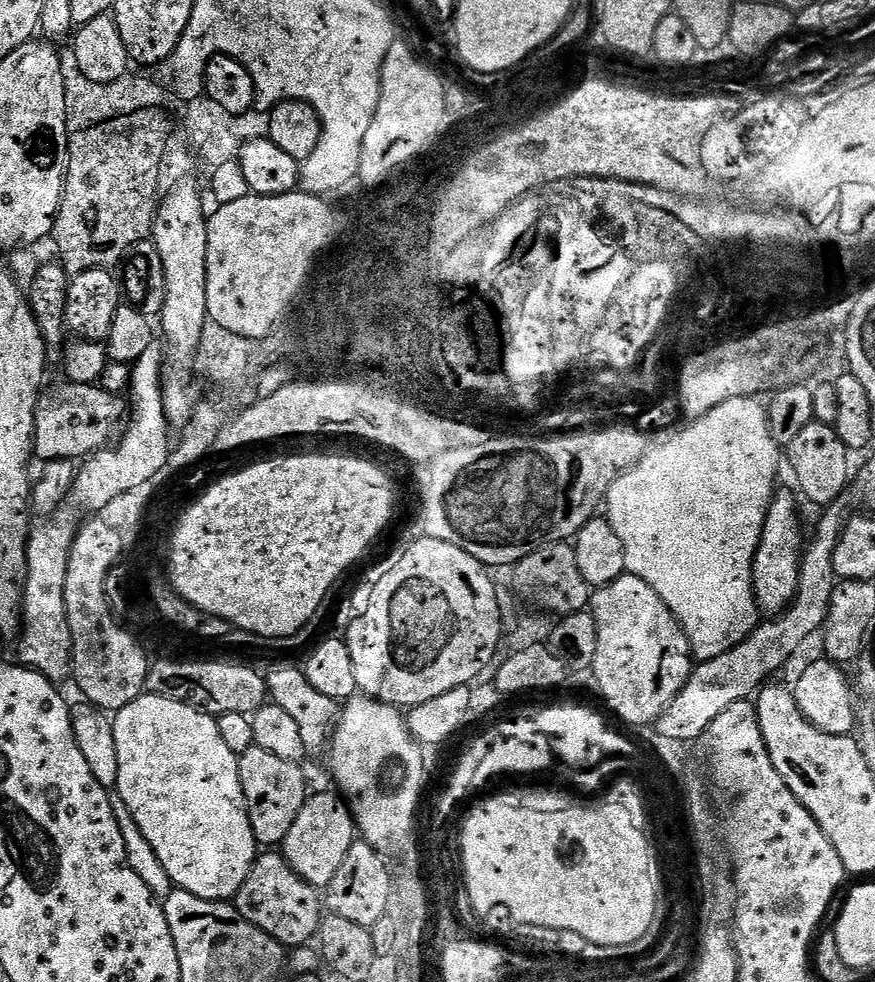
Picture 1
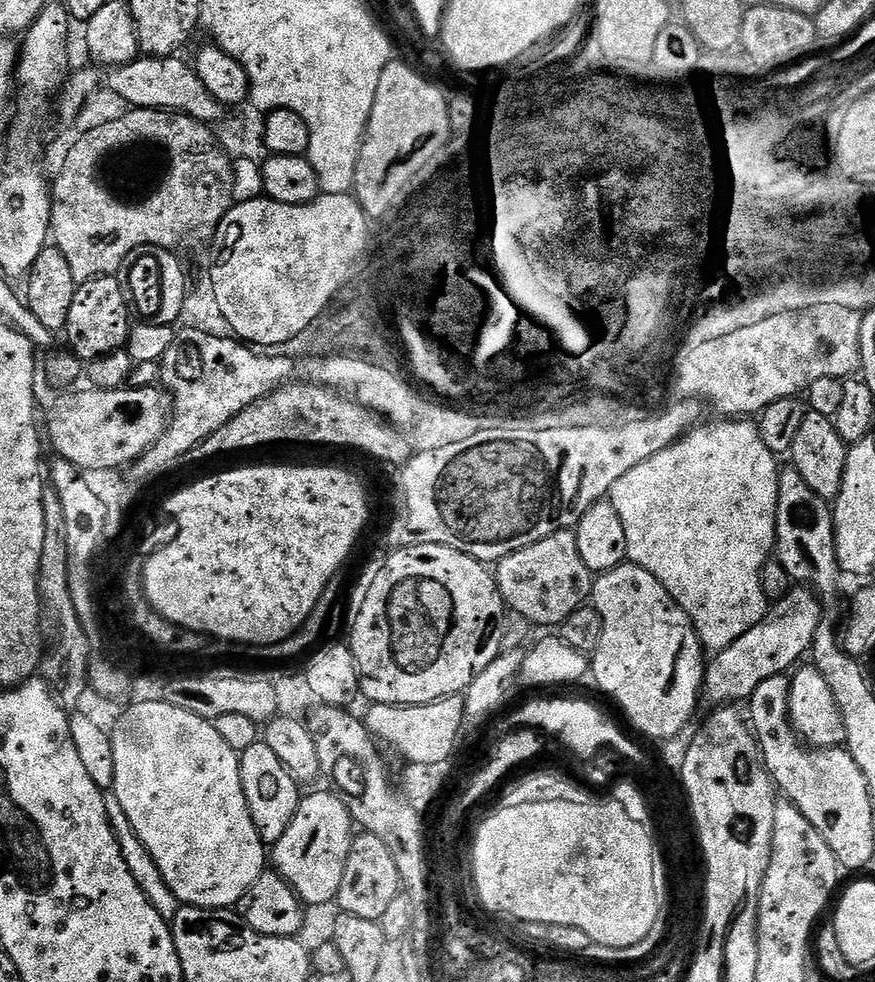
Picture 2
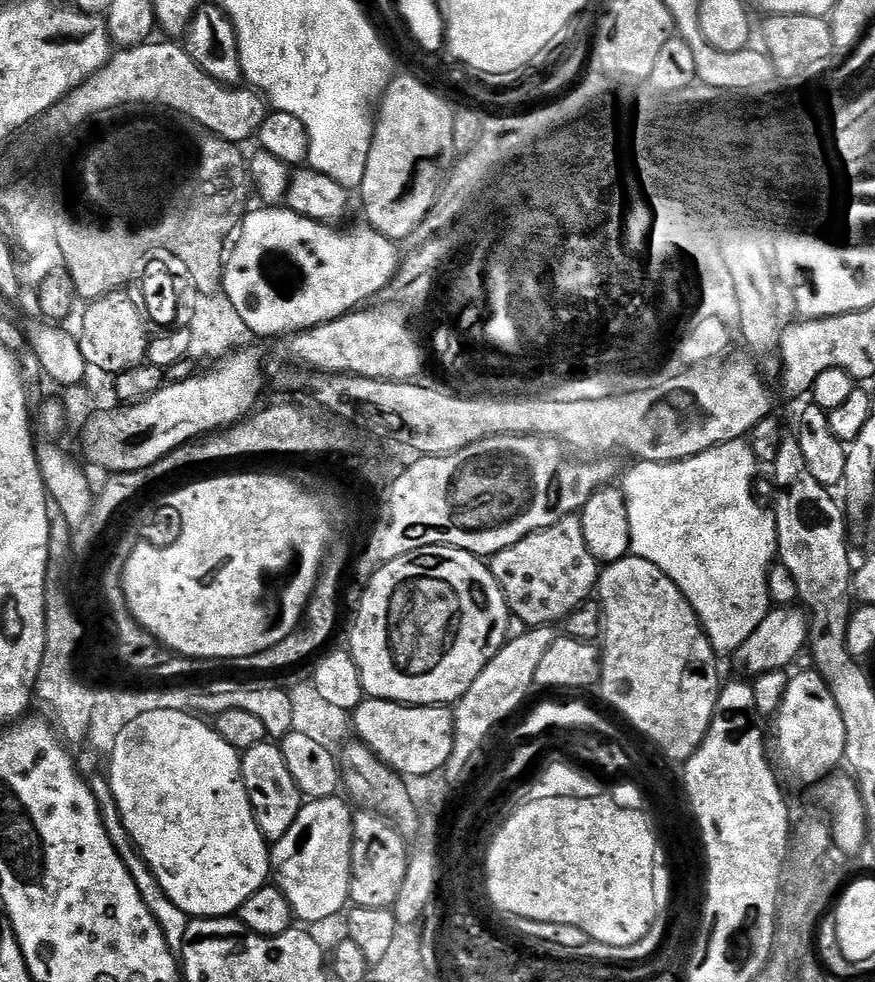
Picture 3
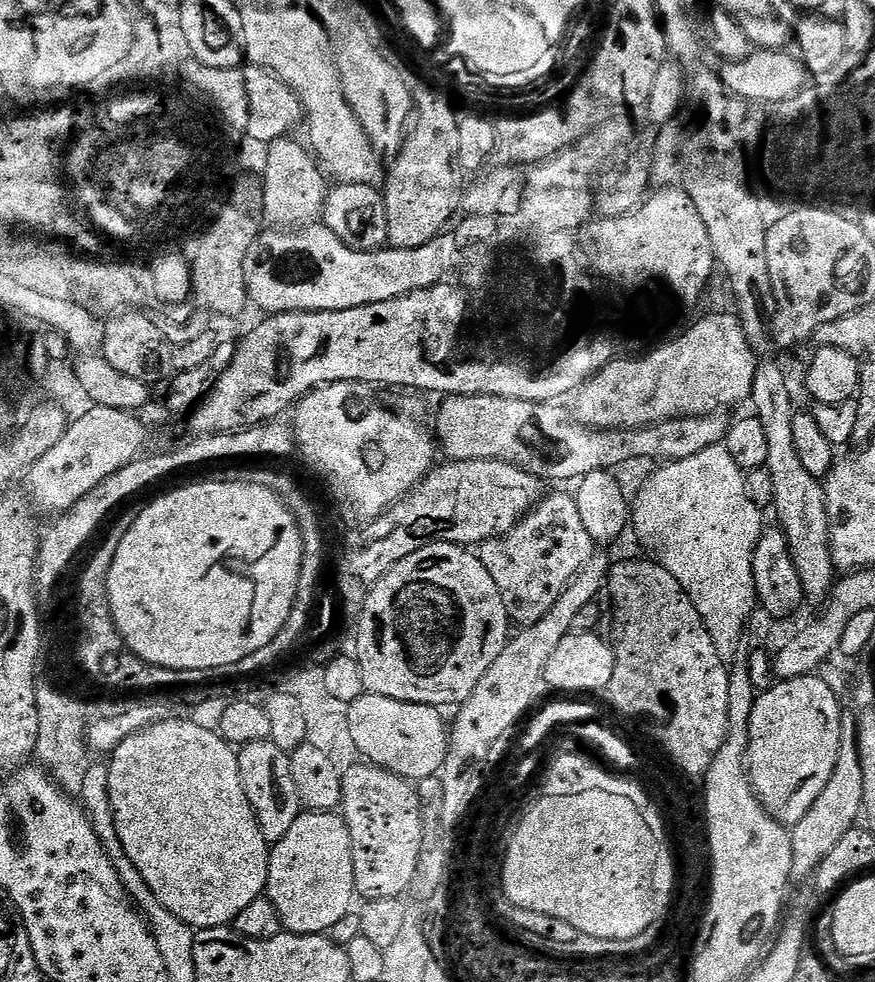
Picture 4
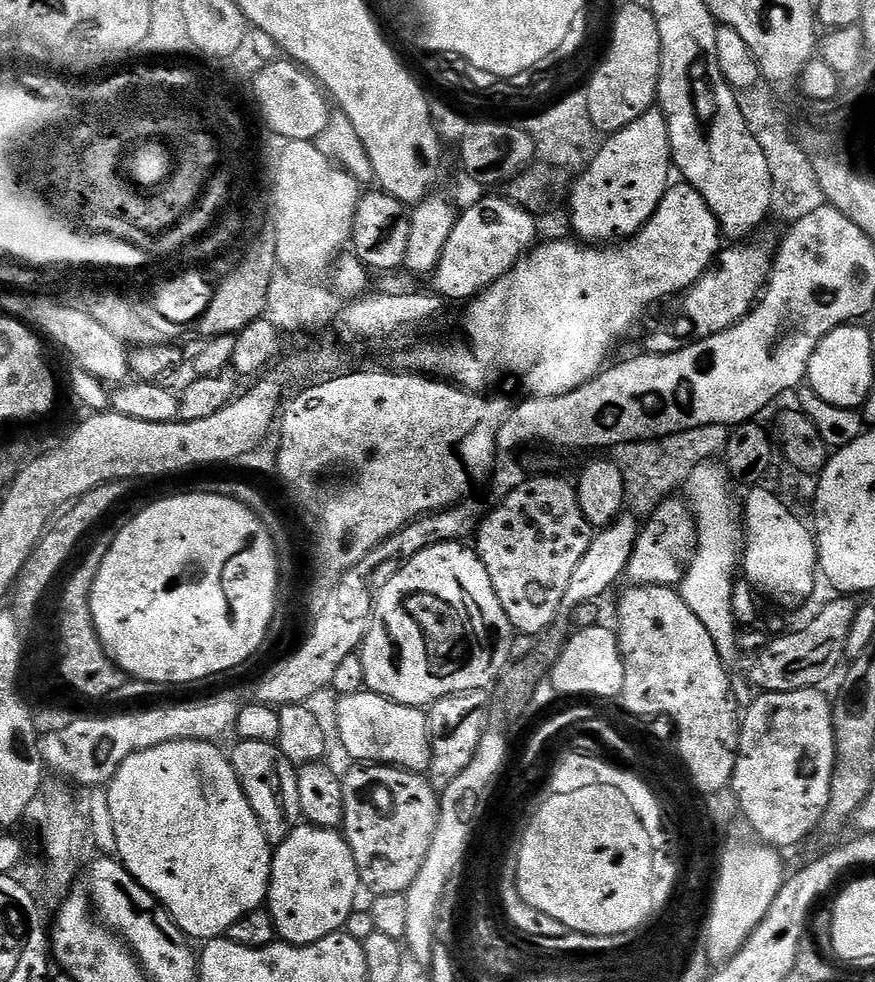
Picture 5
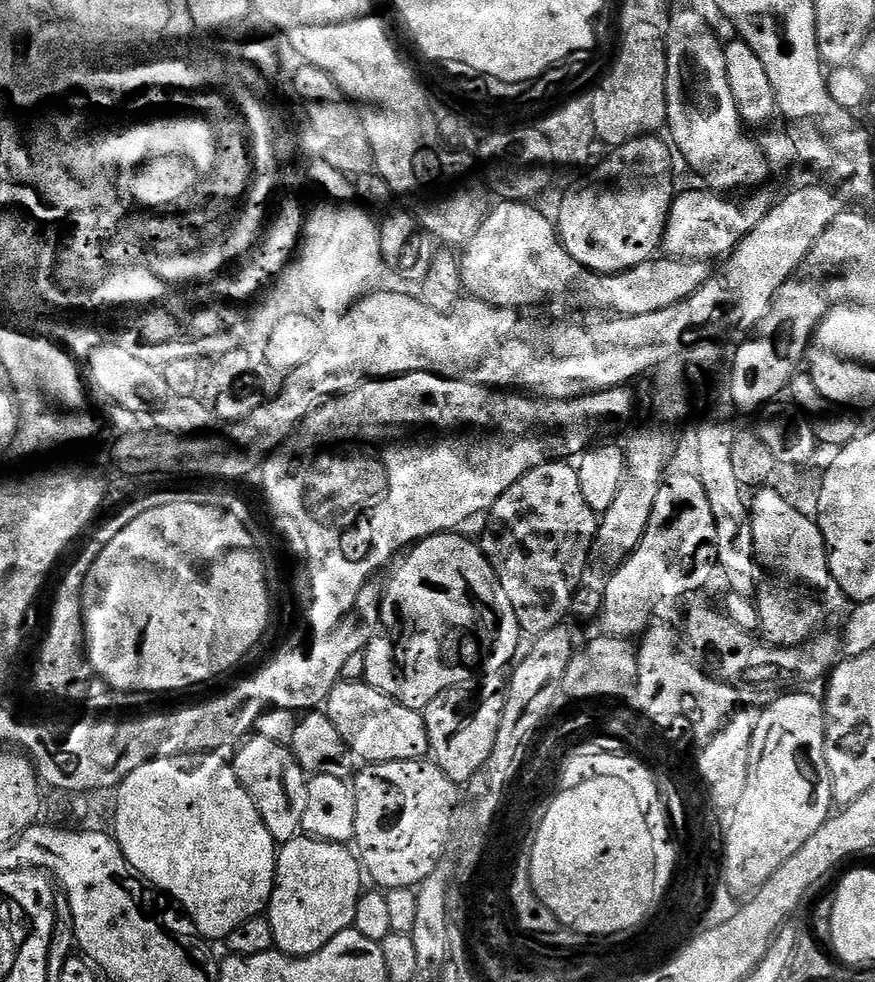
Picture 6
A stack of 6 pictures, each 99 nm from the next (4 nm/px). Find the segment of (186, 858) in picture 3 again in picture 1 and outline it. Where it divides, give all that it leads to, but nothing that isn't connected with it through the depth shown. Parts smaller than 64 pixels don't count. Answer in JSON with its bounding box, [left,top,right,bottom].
[112,694,258,901]

